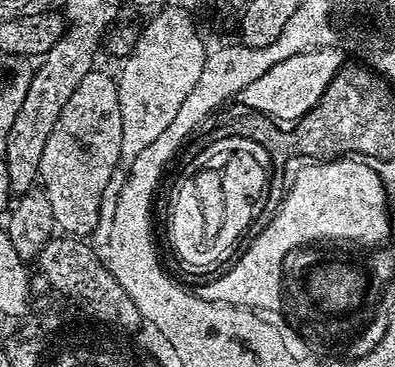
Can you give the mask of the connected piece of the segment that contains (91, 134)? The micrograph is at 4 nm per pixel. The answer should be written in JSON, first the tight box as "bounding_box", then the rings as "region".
{"bounding_box":[38,70,122,238],"region":[[[101,70],[89,72],[80,81],[80,86],[72,90],[72,98],[68,98],[64,110],[60,110],[60,119],[44,145],[44,155],[40,157],[38,175],[41,183],[46,183],[44,191],[48,202],[52,202],[55,225],[65,235],[86,238],[89,232],[97,230],[102,195],[122,160],[121,137],[118,81]]]}

